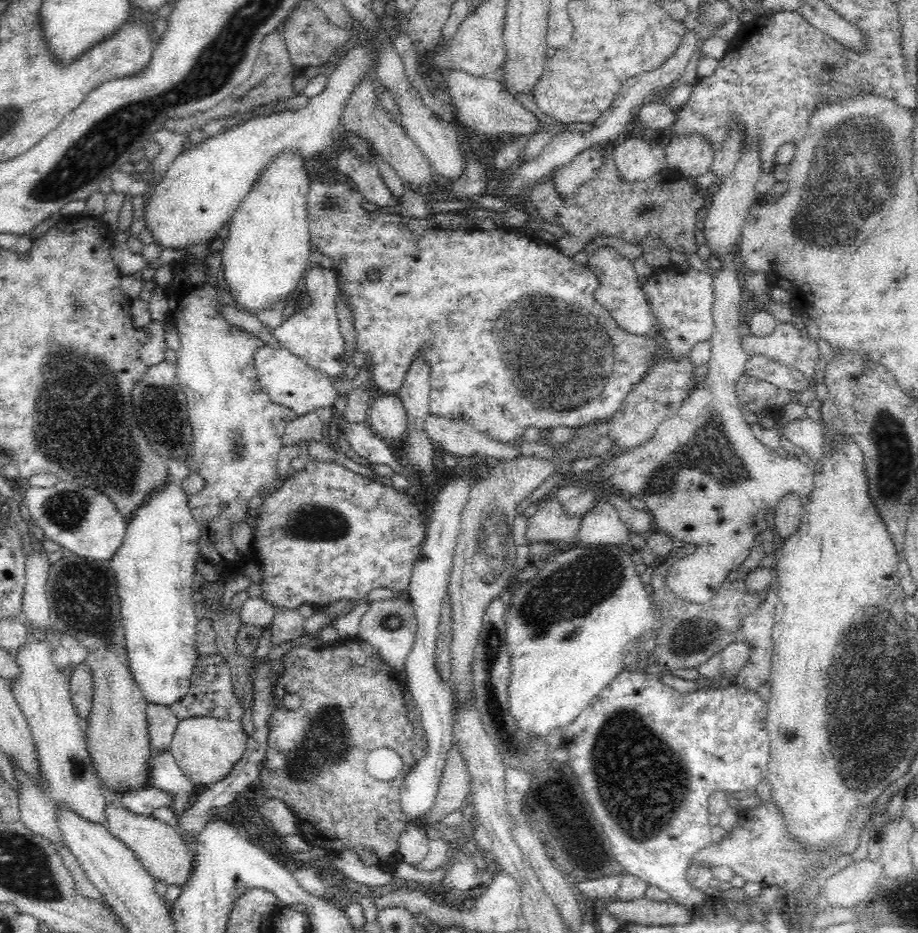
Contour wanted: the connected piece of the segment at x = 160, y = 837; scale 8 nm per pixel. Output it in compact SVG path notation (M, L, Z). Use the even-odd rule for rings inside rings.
M107 804L105 816L108 819L108 831L130 848L139 860L148 875L155 881L160 880L166 885L180 885L188 882L188 876L194 868L194 848L191 844L184 843L178 828L166 825L151 816L133 814L130 810Z

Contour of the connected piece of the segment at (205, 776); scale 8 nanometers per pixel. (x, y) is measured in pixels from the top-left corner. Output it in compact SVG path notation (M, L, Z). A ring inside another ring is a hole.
M214 717L183 718L174 731L171 750L182 773L195 786L208 787L222 780L244 754L249 737L242 728L241 721L224 720Z

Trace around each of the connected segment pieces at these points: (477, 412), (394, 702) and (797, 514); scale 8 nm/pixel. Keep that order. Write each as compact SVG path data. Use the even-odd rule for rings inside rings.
M316 178L310 182L307 196L308 226L313 246L317 246L324 256L334 260L338 290L342 291L344 297L350 298L348 307L352 311L356 330L355 352L365 353L368 364L375 368L371 378L383 391L396 395L404 384L404 377L412 362L416 360L416 354L423 352L423 358L430 368L430 412L452 420L463 420L491 439L514 444L520 436L530 436L540 428L552 430L558 426L568 426L575 429L592 421L608 422L620 409L627 395L631 394L631 389L641 382L657 360L657 340L629 334L620 329L610 313L593 297L594 290L600 286L596 274L589 269L588 264L574 263L572 257L566 256L555 243L542 239L536 233L525 235L518 227L497 225L490 217L472 225L460 215L460 211L432 213L425 218L408 218L400 214L366 211L361 207L362 202L365 202L365 198L348 181L324 181ZM372 268L379 270L377 281L367 279L367 272Z
M360 638L342 640L338 644L325 644L319 648L308 648L308 646L296 646L281 657L283 664L283 671L277 676L275 683L273 684L273 699L275 700L275 709L270 719L270 728L267 738L267 751L265 754L265 761L262 768L259 770L259 778L257 789L261 794L261 798L264 799L279 799L285 803L290 811L294 813L298 822L298 830L300 836L306 840L312 847L319 848L320 850L328 852L346 852L346 850L352 850L356 853L356 856L360 857L361 862L365 866L376 866L377 868L384 868L389 872L396 870L398 864L402 861L400 854L400 847L398 847L398 836L406 830L408 824L419 824L424 827L422 823L423 818L408 819L408 815L402 813L402 807L400 807L400 791L405 781L406 775L412 770L412 767L416 764L416 760L412 756L412 748L416 742L416 736L414 736L414 726L408 719L409 705L411 704L406 693L403 691L402 685L400 685L399 673L397 673L389 664L386 664L382 657L368 644L366 641ZM292 693L298 694L302 697L301 705L295 709L290 710L284 707L282 700L285 694ZM378 747L386 747L395 750L403 760L403 769L401 773L392 780L376 780L373 776L368 774L366 763L367 756L371 750ZM379 820L386 820L390 825L390 829L386 833L382 833L378 830L377 825Z
M786 494L775 508L775 526L774 532L777 541L786 540L788 536L792 536L798 526L800 526L800 518L802 518L803 499L797 494Z

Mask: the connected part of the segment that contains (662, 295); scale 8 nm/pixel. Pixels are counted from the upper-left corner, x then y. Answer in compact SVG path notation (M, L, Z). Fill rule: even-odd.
M669 264L656 269L646 280L646 295L651 302L658 327L666 339L672 357L686 357L698 342L708 341L714 332L713 278L706 272L691 267L684 269Z

